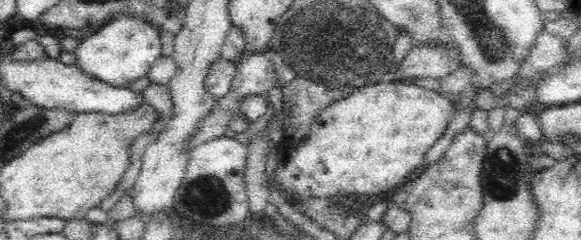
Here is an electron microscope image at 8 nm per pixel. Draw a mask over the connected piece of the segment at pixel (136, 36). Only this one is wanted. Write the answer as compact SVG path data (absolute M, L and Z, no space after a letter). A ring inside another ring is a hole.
M119 16L108 24L103 25L99 30L93 33L91 36L81 40L81 44L77 46L75 50L75 64L83 74L94 78L94 80L104 82L109 86L115 86L117 88L128 87L130 82L133 82L145 77L147 71L153 63L161 58L161 32L156 28L153 28L148 22L135 18L134 16Z

